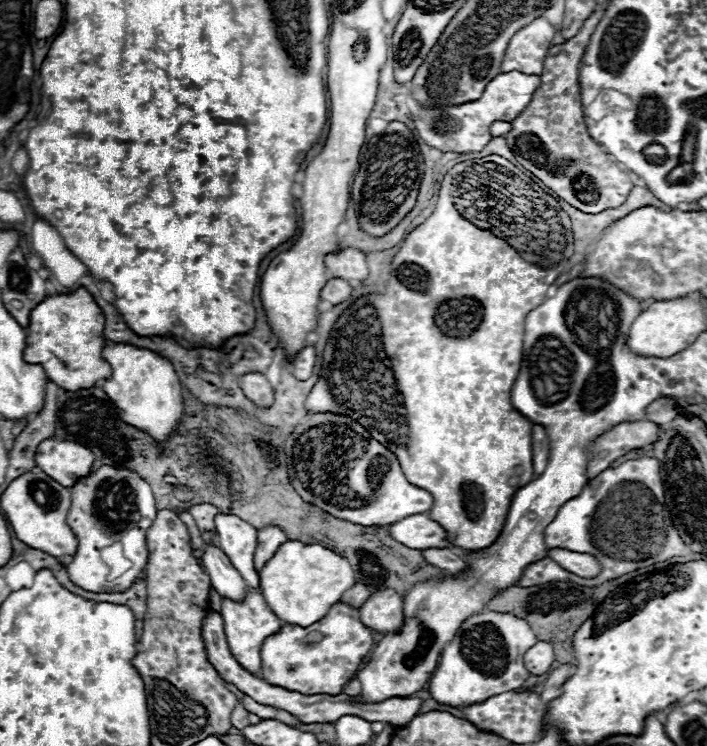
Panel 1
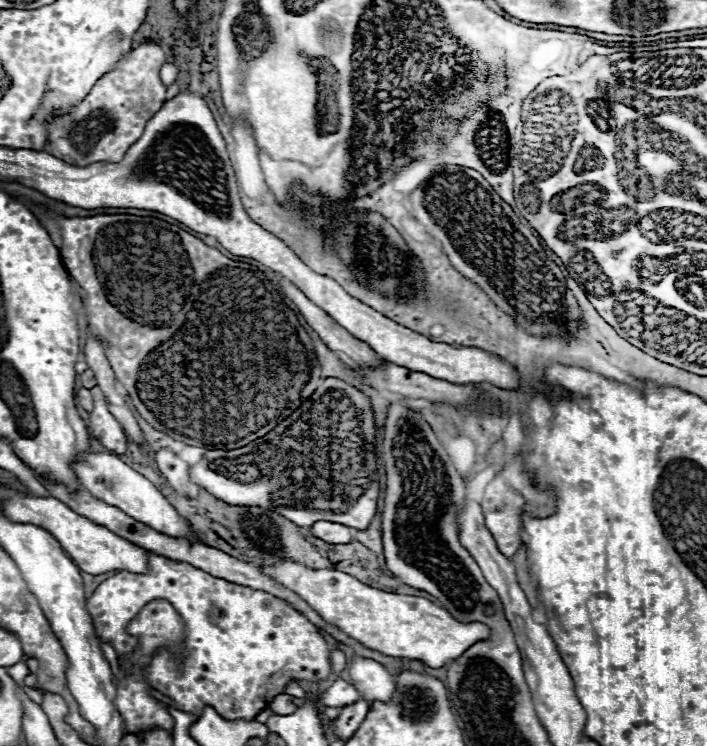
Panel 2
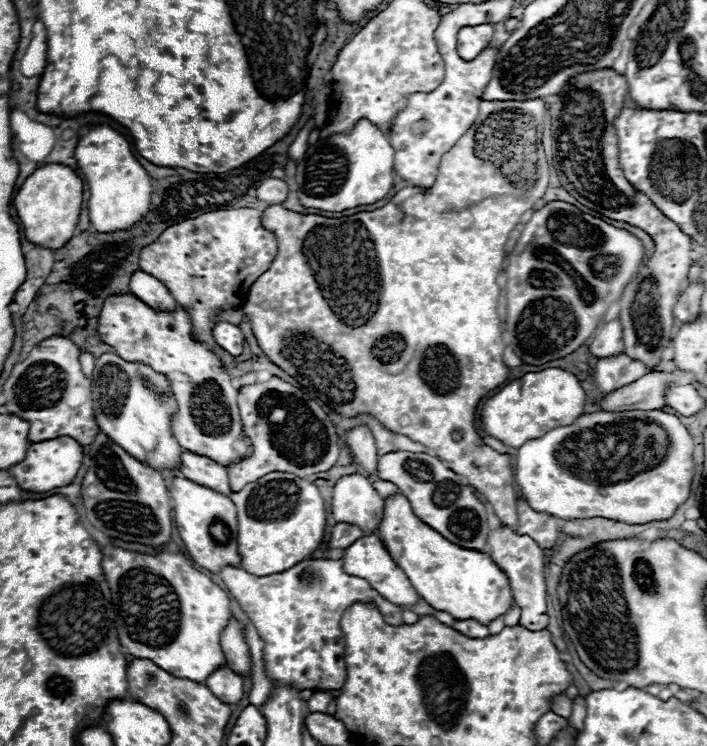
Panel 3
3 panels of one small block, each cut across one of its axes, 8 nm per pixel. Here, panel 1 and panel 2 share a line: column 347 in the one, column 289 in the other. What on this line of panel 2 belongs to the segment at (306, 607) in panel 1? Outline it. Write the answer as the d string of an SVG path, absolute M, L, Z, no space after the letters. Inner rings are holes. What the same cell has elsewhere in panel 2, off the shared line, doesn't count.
M290 560L272 566L260 566L260 570L266 576L274 576L274 580L278 580L278 584L284 588L290 588L302 596L302 600L306 600L326 620L326 624L336 626L362 646L386 656L422 660L430 668L442 668L450 660L462 656L466 648L490 636L490 630L484 624L462 624L454 620L446 608L426 598L384 592L362 584L340 570L320 570L294 564Z

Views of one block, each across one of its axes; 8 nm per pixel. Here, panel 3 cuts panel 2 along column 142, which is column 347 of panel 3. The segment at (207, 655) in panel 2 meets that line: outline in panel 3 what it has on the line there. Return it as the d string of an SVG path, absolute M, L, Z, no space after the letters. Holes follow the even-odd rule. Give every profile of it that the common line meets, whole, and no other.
M302 560L296 566L288 568L286 572L270 574L270 576L254 576L242 568L224 568L220 572L226 590L238 600L240 608L248 614L252 624L258 630L258 636L264 640L264 670L268 680L278 682L282 686L294 686L298 690L338 690L344 686L348 670L344 662L344 634L340 630L342 612L354 602L374 602L386 622L390 626L404 624L402 608L390 604L382 594L378 594L366 580L358 576L350 576L344 572L342 560Z

